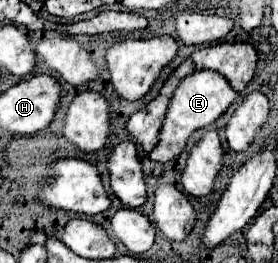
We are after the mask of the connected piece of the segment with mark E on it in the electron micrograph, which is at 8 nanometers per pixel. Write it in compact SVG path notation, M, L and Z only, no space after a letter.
M200 70L200 72L192 72L190 76L182 78L174 90L168 110L164 114L164 122L158 132L158 144L148 154L148 158L154 162L174 160L180 154L180 150L184 148L190 132L194 132L196 128L210 126L222 112L228 110L228 106L234 102L234 98L236 98L236 92L230 88L230 84L218 72Z

